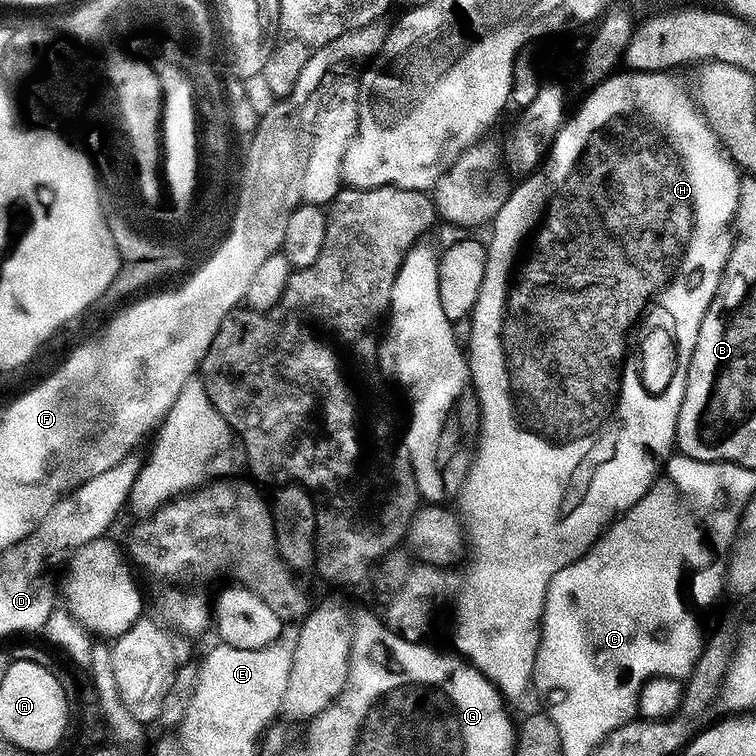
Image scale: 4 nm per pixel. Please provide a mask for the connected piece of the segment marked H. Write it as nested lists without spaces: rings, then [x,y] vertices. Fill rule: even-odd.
[[[624,70],[619,74],[613,74],[607,80],[599,81],[597,88],[584,102],[578,112],[573,111],[564,121],[563,128],[556,135],[556,142],[552,145],[552,151],[548,153],[546,159],[541,163],[539,169],[527,177],[525,184],[520,184],[511,189],[508,200],[498,210],[496,219],[491,221],[492,241],[487,241],[488,265],[486,274],[482,282],[482,290],[478,294],[476,308],[471,314],[470,325],[472,324],[472,337],[466,340],[466,355],[468,358],[468,368],[472,372],[472,389],[476,392],[476,400],[480,403],[480,431],[476,438],[476,451],[472,466],[468,471],[468,477],[464,480],[464,487],[458,497],[460,503],[459,511],[466,525],[466,532],[469,537],[470,551],[466,556],[468,569],[464,572],[464,585],[458,588],[458,595],[454,600],[454,628],[456,624],[456,645],[455,651],[463,656],[469,664],[478,669],[489,682],[500,691],[500,695],[509,701],[516,700],[524,691],[529,691],[532,682],[532,671],[534,662],[538,654],[540,645],[540,622],[544,619],[544,599],[548,597],[550,586],[554,578],[562,569],[570,567],[575,560],[588,553],[588,549],[603,536],[608,525],[613,520],[624,515],[629,508],[641,500],[657,478],[662,468],[662,461],[673,451],[676,438],[676,415],[678,406],[682,402],[682,394],[686,386],[686,374],[688,373],[688,359],[692,357],[694,342],[698,336],[698,326],[702,326],[702,318],[714,298],[718,288],[720,275],[724,272],[724,267],[728,261],[728,255],[732,249],[734,232],[730,225],[736,219],[736,211],[740,206],[740,182],[742,179],[741,169],[735,160],[728,154],[728,149],[721,144],[716,131],[708,124],[703,112],[694,103],[693,97],[684,93],[684,88],[675,80],[675,75],[668,72],[634,72]]]

